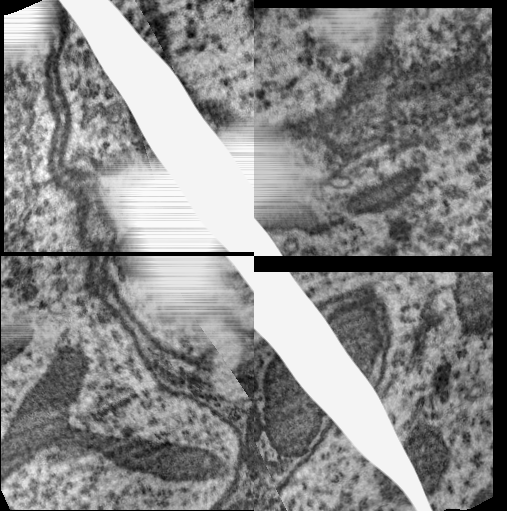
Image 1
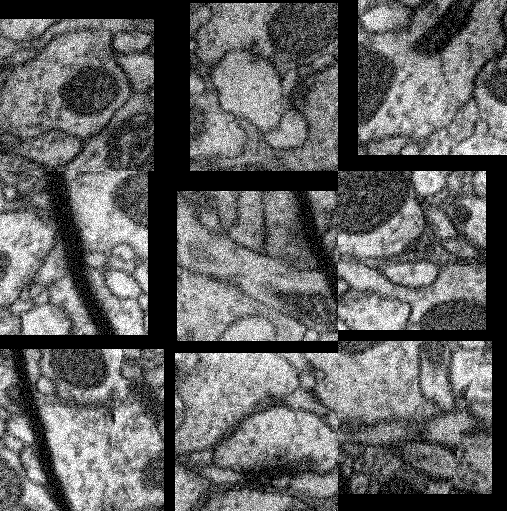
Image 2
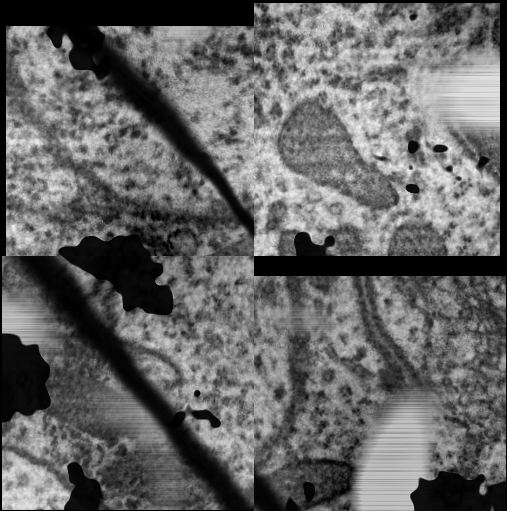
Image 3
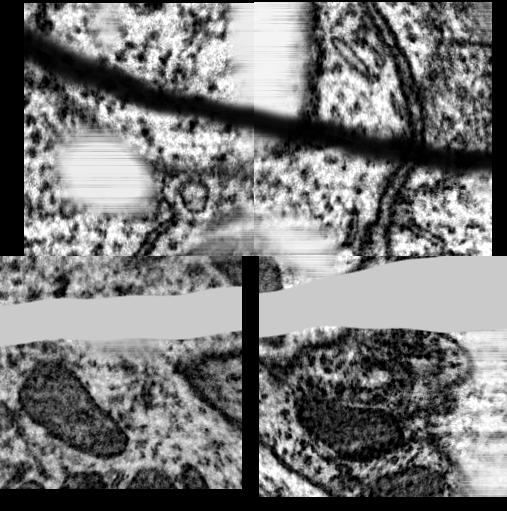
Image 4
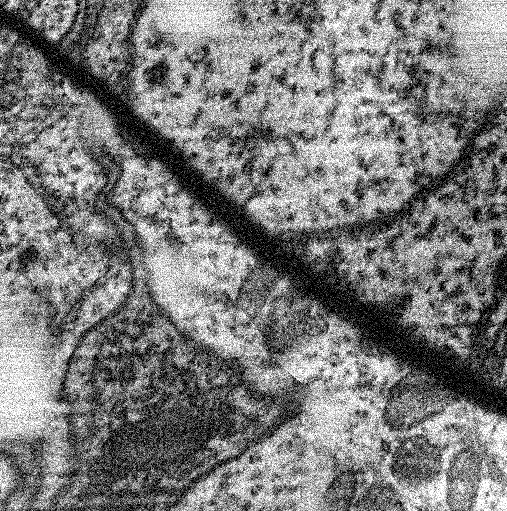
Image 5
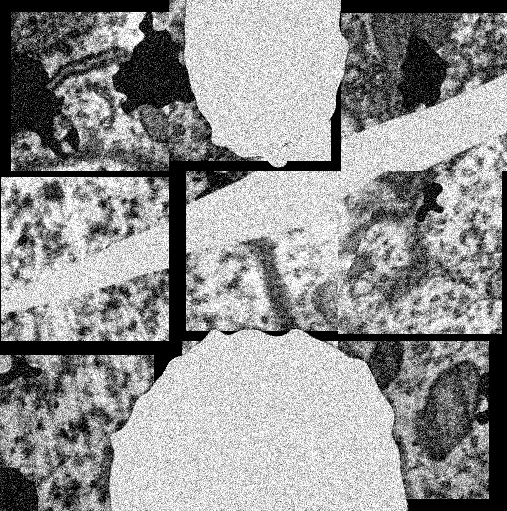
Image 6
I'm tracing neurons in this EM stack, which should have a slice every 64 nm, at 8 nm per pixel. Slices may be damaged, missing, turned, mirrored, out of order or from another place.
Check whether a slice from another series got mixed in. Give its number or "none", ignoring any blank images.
2

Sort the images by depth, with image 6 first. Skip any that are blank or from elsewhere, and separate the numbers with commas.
6, 5, 4, 3, 1

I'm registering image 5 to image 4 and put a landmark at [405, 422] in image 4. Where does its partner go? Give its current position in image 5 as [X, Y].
[138, 432]

